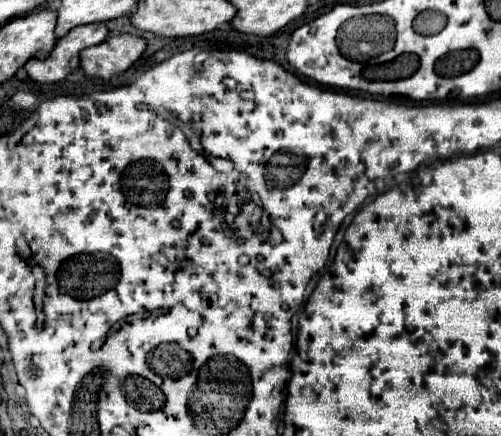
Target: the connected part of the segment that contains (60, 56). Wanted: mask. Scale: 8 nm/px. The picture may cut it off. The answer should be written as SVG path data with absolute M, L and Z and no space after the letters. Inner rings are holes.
M89 23L71 29L63 39L57 41L55 49L47 59L29 59L25 69L29 77L37 83L57 83L63 81L69 73L79 69L81 59L79 51L91 45L105 41L109 29L105 23Z

